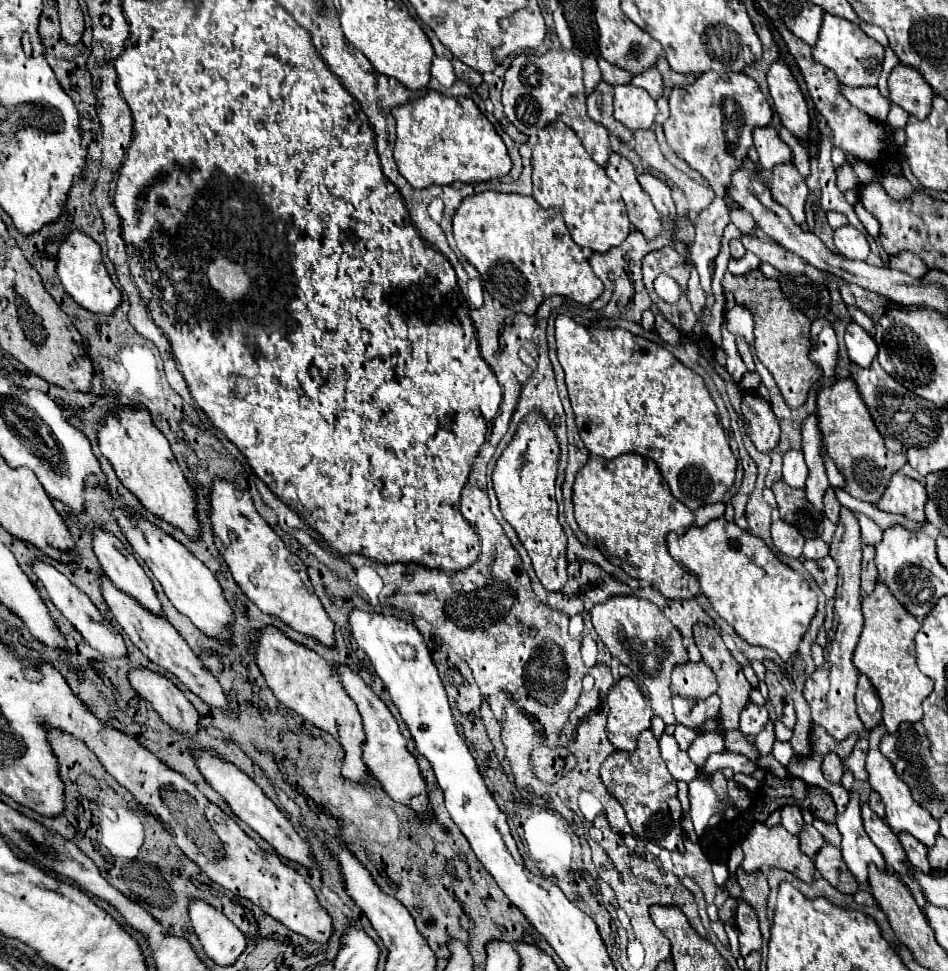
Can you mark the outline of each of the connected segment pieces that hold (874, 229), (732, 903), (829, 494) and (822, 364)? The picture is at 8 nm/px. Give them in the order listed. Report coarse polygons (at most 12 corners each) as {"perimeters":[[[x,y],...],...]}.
{"perimeters":[[[861,202],[855,204],[855,212],[869,236],[879,236],[879,222]],[[729,897],[718,910],[723,923],[734,923],[737,901]],[[833,488],[825,490],[825,516],[831,522],[839,520],[841,504]],[[831,322],[811,324],[811,362],[835,376],[837,338]]]}

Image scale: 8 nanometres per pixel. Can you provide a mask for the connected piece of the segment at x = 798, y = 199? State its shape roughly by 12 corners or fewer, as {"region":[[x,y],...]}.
{"region":[[793,162],[775,166],[769,180],[773,198],[805,222],[809,194]]}

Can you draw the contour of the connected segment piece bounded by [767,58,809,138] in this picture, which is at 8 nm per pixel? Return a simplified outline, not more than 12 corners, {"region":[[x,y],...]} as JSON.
{"region":[[779,58],[767,84],[781,124],[797,138],[809,134],[807,102]]}

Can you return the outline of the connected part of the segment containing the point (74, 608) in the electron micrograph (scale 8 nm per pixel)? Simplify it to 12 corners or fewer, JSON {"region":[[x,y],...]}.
{"region":[[51,564],[33,570],[49,600],[105,658],[123,658],[123,636]]}

